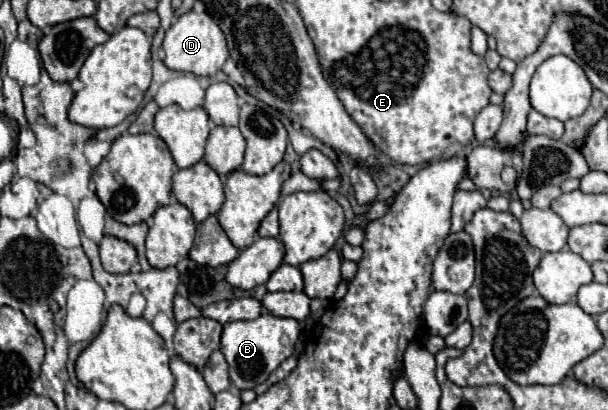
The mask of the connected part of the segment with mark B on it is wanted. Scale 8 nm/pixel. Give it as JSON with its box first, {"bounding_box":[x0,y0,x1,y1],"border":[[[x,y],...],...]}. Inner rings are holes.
{"bounding_box":[221,312,301,388],"border":[[[263,312],[259,318],[249,322],[231,322],[223,326],[221,334],[221,352],[229,364],[231,382],[239,388],[255,388],[257,384],[265,382],[267,376],[293,354],[293,346],[301,332],[301,324],[291,318],[279,318],[269,312]]]}

